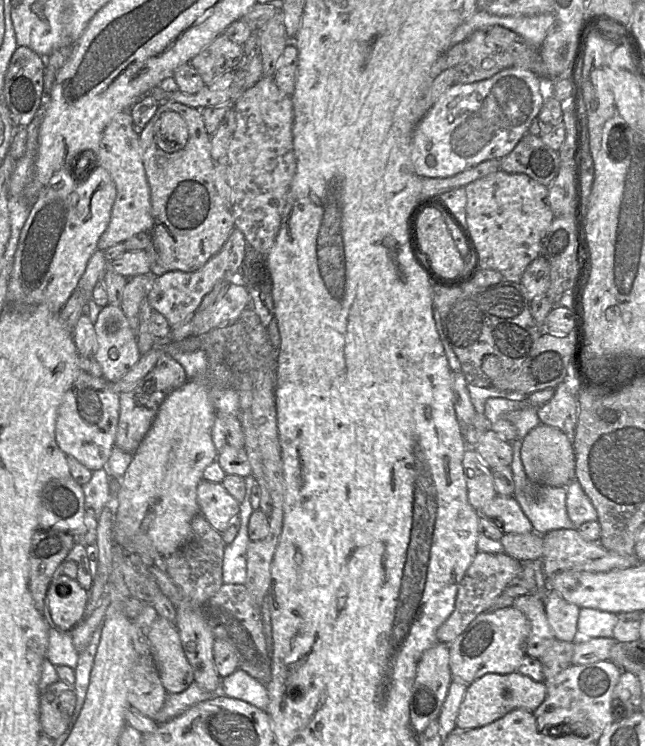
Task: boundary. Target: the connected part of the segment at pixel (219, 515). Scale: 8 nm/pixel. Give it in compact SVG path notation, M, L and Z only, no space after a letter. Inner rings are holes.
M202 479L196 489L196 500L201 513L211 526L223 533L230 522L239 517L240 503L222 483Z

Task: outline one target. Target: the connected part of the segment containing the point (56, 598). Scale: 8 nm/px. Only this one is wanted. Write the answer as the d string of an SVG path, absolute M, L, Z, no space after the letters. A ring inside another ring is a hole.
M64 573L53 577L46 594L51 625L62 632L72 631L84 619L89 592Z

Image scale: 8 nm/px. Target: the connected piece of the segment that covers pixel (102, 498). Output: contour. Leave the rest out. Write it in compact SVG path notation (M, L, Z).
M105 468L92 472L91 479L81 486L85 498L85 512L94 525L102 510L111 504L109 474Z

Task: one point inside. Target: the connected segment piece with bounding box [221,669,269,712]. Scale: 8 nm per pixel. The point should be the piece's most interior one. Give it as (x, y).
(239, 685)

